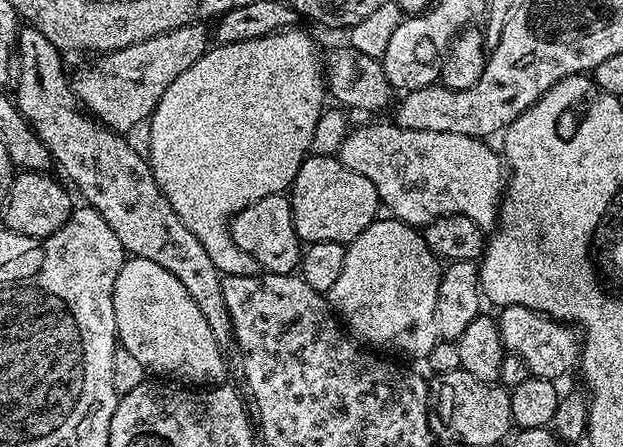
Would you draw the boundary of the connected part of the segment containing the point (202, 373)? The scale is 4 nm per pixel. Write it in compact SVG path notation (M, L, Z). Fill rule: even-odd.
M124 259L121 270L117 274L115 289L111 295L115 311L115 331L118 343L148 372L156 372L156 377L178 382L183 386L219 386L227 376L227 366L223 362L224 352L221 345L213 338L213 330L205 322L205 314L197 310L197 302L189 298L189 290L169 274L169 270L161 270L157 262L148 260Z

